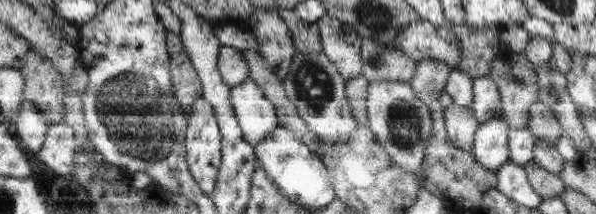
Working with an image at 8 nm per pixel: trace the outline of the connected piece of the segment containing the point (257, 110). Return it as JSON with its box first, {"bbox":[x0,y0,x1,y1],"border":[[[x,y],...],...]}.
{"bbox":[230,77,280,145],"border":[[[250,77],[231,88],[230,99],[247,143],[257,145],[280,126],[273,105]]]}

